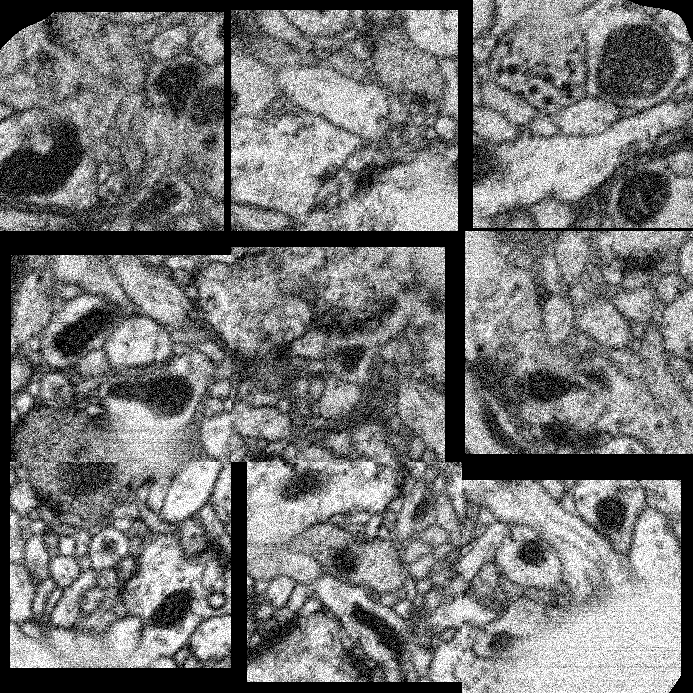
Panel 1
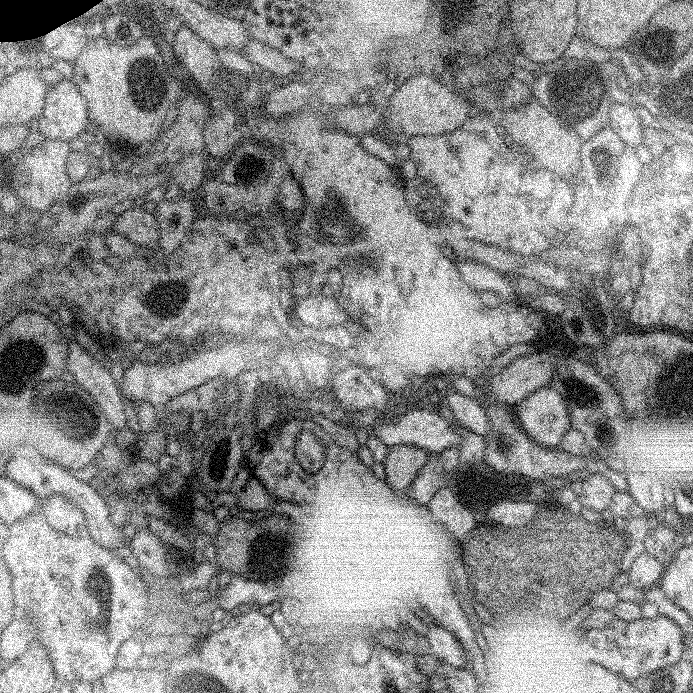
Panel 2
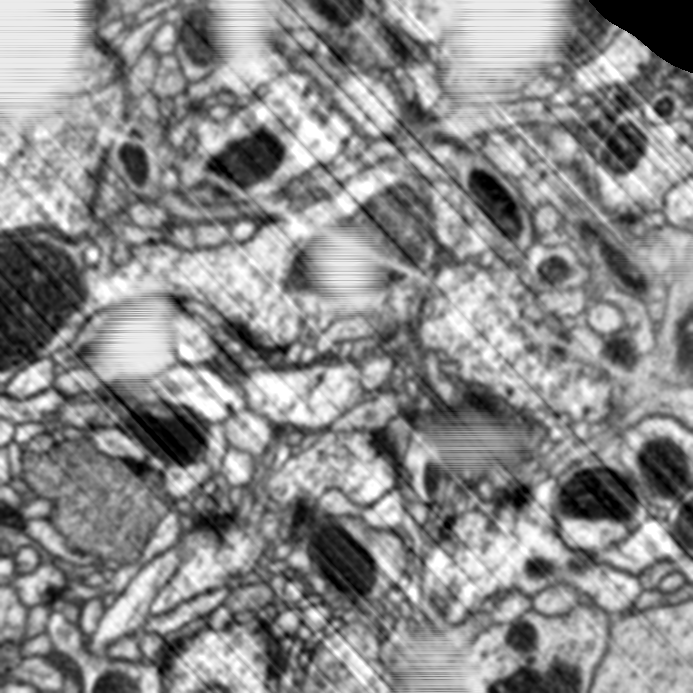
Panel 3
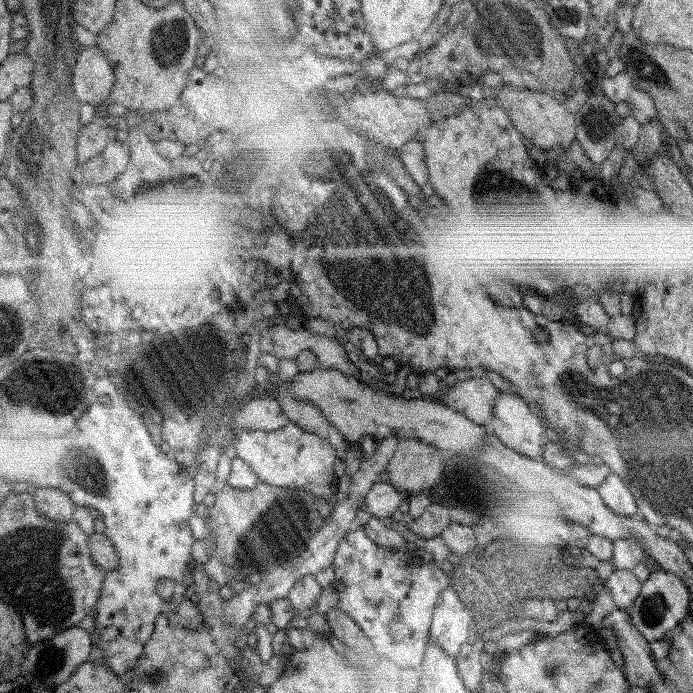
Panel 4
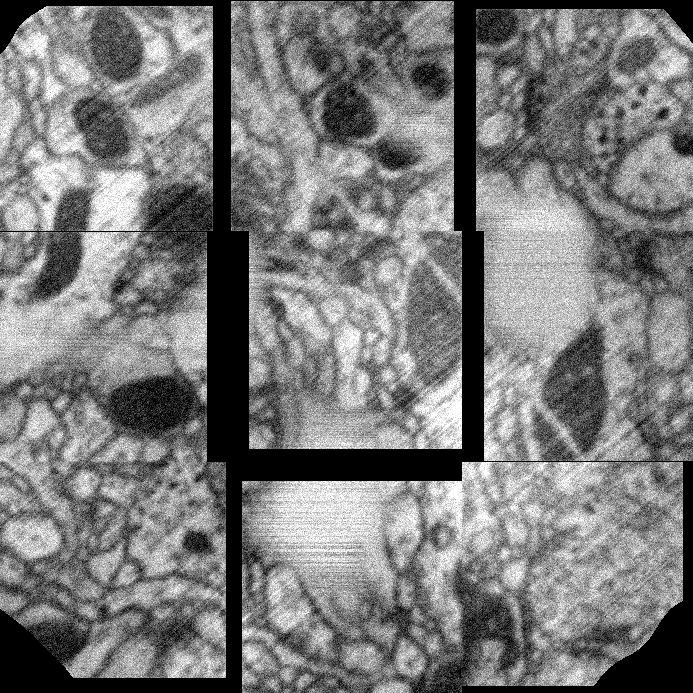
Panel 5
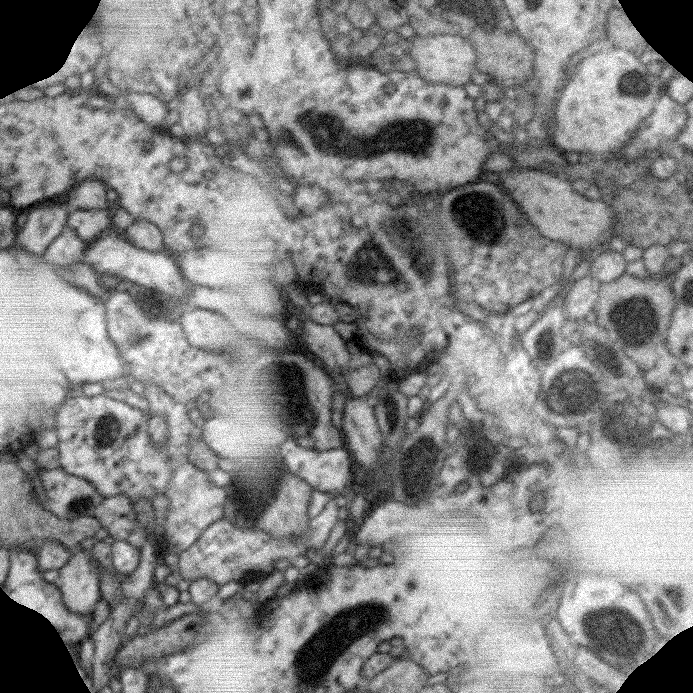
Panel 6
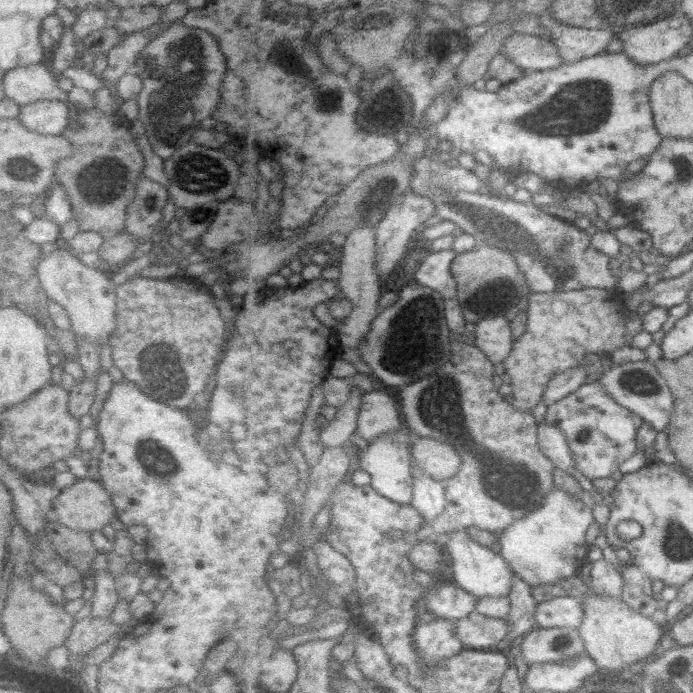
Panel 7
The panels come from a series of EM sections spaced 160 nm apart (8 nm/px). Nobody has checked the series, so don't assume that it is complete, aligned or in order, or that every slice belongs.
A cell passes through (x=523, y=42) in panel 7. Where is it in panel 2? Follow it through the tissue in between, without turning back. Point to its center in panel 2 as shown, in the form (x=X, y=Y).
(x=63, y=514)

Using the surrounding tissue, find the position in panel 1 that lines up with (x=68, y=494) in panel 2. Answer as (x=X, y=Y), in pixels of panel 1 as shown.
(x=518, y=619)

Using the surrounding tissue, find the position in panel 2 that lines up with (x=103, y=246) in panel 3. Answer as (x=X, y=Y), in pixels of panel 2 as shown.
(x=608, y=324)

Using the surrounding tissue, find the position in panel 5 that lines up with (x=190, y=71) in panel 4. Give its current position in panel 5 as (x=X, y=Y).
(x=484, y=63)

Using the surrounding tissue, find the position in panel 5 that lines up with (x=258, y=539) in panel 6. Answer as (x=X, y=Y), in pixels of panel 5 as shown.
(x=114, y=389)

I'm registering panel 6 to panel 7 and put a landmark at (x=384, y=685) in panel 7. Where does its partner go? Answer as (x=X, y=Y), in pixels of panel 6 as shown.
(x=107, y=103)

